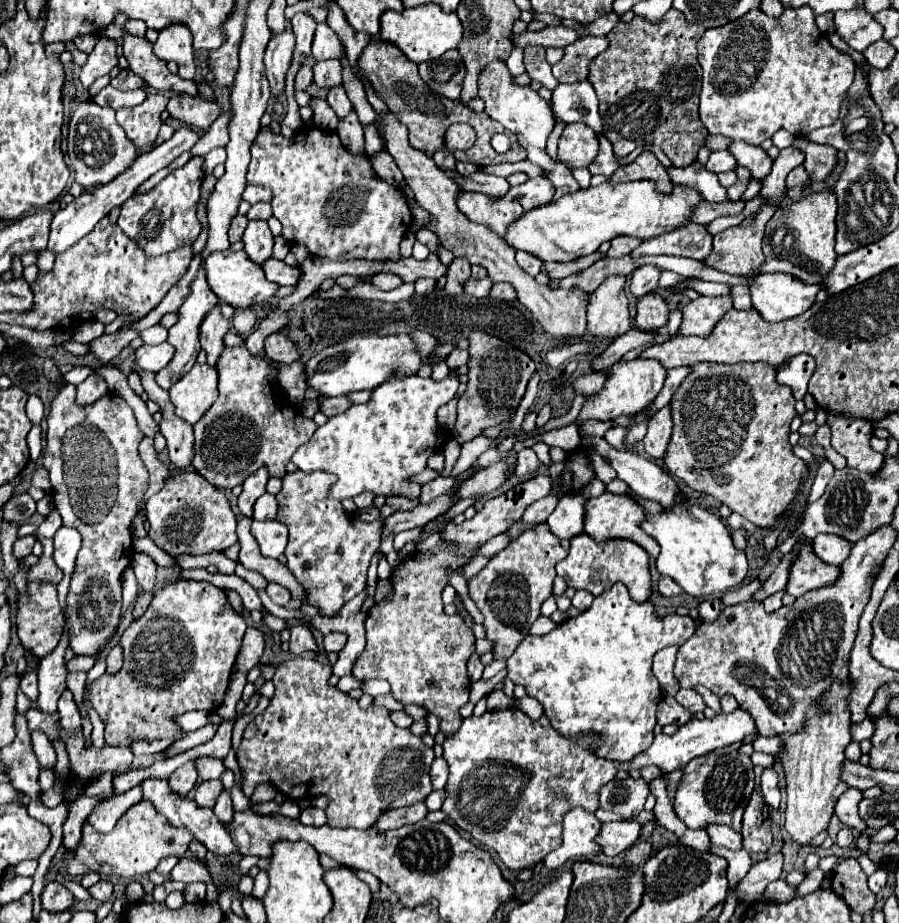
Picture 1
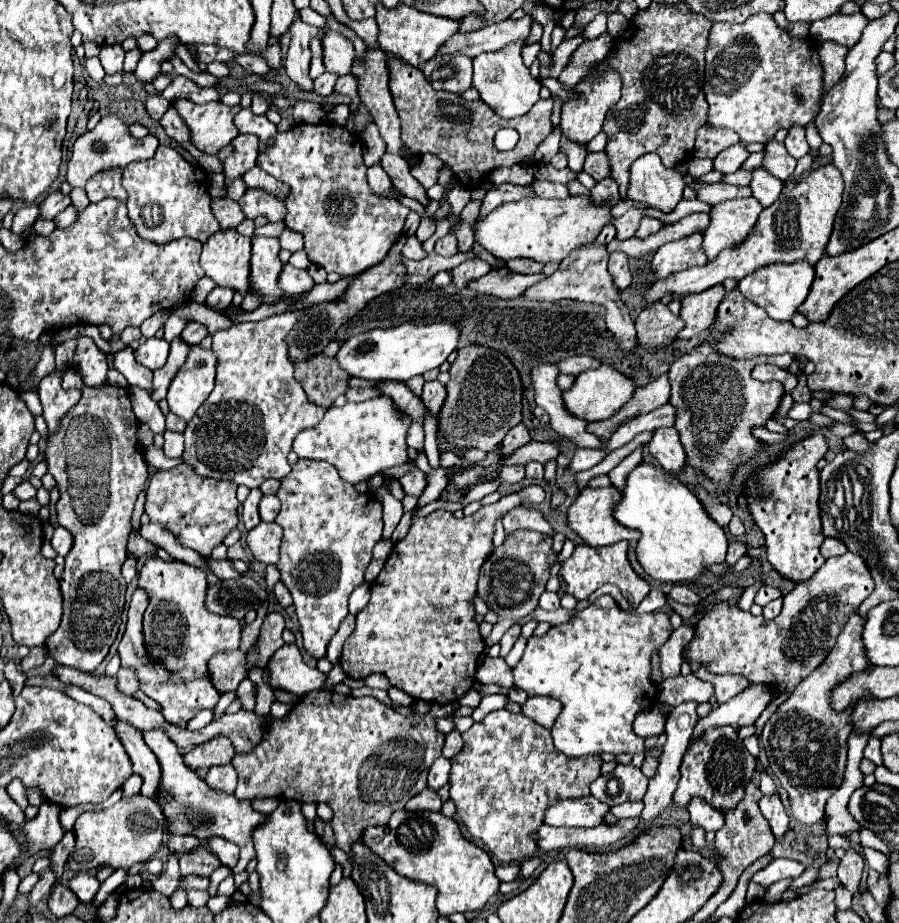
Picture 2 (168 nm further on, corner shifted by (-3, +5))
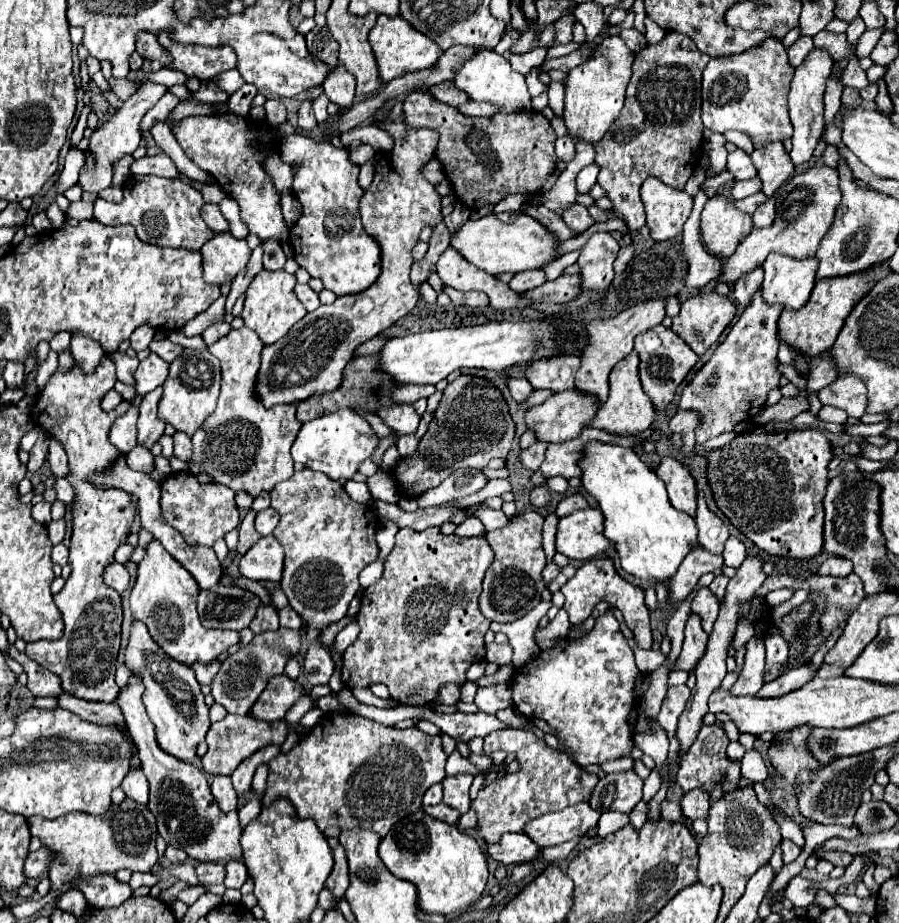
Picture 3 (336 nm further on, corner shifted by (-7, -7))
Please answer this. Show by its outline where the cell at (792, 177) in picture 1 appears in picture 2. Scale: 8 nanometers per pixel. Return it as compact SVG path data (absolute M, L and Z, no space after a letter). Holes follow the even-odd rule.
M771 140L765 144L765 160L763 160L763 168L767 168L773 176L777 176L779 180L787 180L793 170L795 170L797 160L793 156L789 156L789 152L785 150L785 146L777 140Z

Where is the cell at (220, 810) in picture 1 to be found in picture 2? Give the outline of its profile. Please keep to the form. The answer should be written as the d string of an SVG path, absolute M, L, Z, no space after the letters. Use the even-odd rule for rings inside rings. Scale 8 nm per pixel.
M227 764L227 766L211 766L209 772L207 772L205 782L213 790L221 790L221 792L233 794L235 792L235 786L237 786L237 772L235 772L233 764Z

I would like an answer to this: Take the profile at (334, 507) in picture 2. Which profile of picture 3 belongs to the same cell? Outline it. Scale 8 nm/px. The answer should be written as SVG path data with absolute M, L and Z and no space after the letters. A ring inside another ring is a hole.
M307 468L275 484L271 490L271 508L279 512L279 524L273 536L285 548L281 588L291 608L309 624L307 640L311 646L303 664L305 676L313 686L329 684L333 660L317 636L325 626L347 614L347 606L359 590L359 572L377 560L377 516L371 506L351 500L339 482Z

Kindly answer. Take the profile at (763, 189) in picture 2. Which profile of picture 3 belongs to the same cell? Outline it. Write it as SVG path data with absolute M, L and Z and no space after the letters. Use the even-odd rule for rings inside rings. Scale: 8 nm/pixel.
M769 198L767 204L761 204L751 218L753 218L753 226L755 228L771 226L773 220L775 220L775 198Z

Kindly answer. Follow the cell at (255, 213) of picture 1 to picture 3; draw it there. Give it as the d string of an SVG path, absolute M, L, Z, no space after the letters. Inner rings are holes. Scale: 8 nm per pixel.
M265 240L263 244L263 270L281 270L283 264L285 264L285 254L283 254L283 248L277 240Z

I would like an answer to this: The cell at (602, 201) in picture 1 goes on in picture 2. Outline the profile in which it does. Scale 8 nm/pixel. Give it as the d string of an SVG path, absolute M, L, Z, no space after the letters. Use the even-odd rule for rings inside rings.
M591 196L557 198L523 198L497 206L487 218L475 224L475 240L501 260L531 258L541 264L563 262L573 250L593 244L605 224L611 224L611 206L597 204Z

